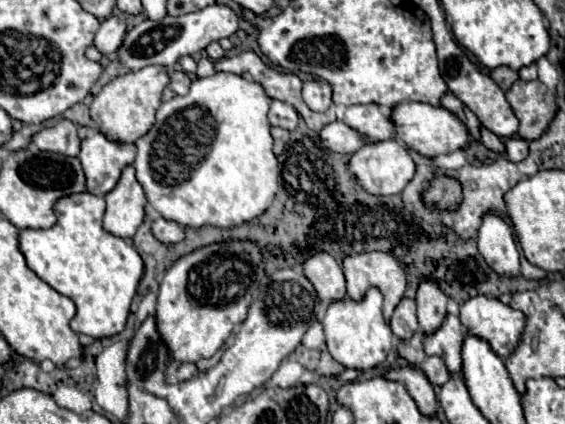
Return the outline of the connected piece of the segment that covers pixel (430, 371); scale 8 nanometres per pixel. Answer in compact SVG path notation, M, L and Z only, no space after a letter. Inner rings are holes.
M428 356L422 364L420 364L420 368L426 372L426 376L428 376L428 380L432 382L432 384L446 384L450 378L452 378L452 374L450 374L450 370L446 368L446 362L442 360L442 358L438 358L438 356Z

